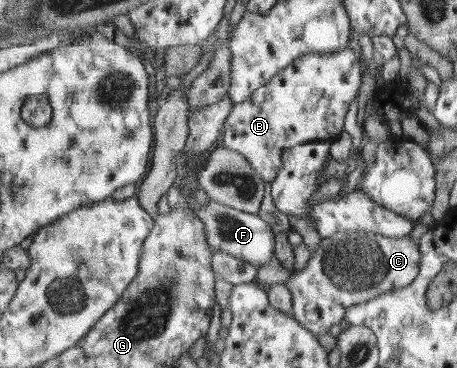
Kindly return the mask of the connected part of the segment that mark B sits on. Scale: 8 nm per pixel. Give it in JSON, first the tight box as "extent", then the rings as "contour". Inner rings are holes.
{"extent":[220,48,363,183],"contour":[[[350,48],[298,58],[255,91],[249,100],[234,105],[220,146],[239,152],[265,182],[272,183],[283,170],[284,153],[289,148],[335,139],[342,134],[347,112],[361,92],[363,65]]]}

